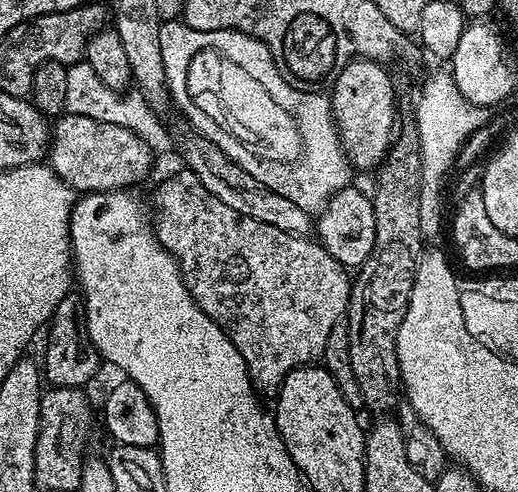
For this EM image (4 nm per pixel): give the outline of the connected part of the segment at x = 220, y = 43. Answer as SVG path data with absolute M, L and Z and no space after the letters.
M181 20L163 21L160 28L160 47L163 53L166 72L171 79L186 78L190 74L190 65L197 54L205 50L215 50L219 59L233 58L236 63L242 63L250 75L258 78L266 86L274 98L283 106L289 106L292 110L298 109L298 118L301 119L302 130L306 135L305 161L301 161L299 167L279 167L274 174L282 174L278 182L282 182L282 194L296 204L296 208L304 208L311 212L321 211L326 201L345 186L351 185L352 167L350 159L346 156L346 149L342 147L342 141L338 139L338 125L334 122L334 111L330 108L330 99L325 93L313 90L297 90L284 80L284 76L278 72L272 52L247 34L238 34L234 30L231 34L225 34L223 30L216 32L196 32L196 28L188 28Z

